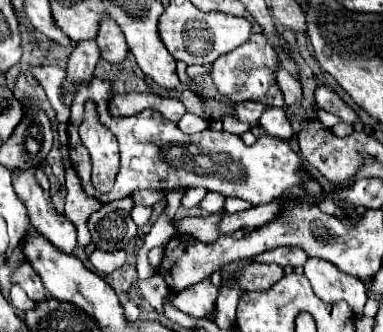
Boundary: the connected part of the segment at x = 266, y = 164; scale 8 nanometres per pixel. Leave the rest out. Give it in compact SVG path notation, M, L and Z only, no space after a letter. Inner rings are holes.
M93 77L89 83L83 83L75 91L75 99L71 105L71 119L67 125L71 165L81 177L85 193L97 197L101 203L123 199L139 189L167 191L167 189L205 187L207 191L217 191L225 197L245 199L251 205L265 205L281 197L285 191L293 187L303 187L305 179L303 175L299 175L303 169L301 157L289 147L287 141L279 137L261 135L253 145L245 145L239 135L227 131L205 129L201 133L187 135L177 127L177 123L163 119L153 109L145 109L133 117L113 117L109 113L109 101L113 95L109 80ZM89 97L97 101L101 123L113 131L121 147L121 171L117 173L115 187L109 193L99 193L97 189L93 189L91 171L85 171L85 149L79 139L79 125L81 125L81 109L83 109L81 105L85 105ZM229 161L231 167L223 167L223 163Z

